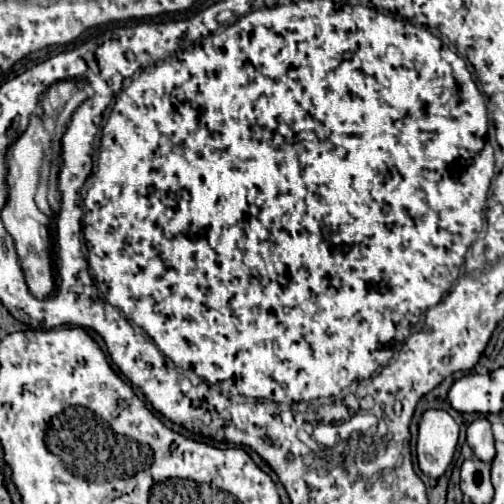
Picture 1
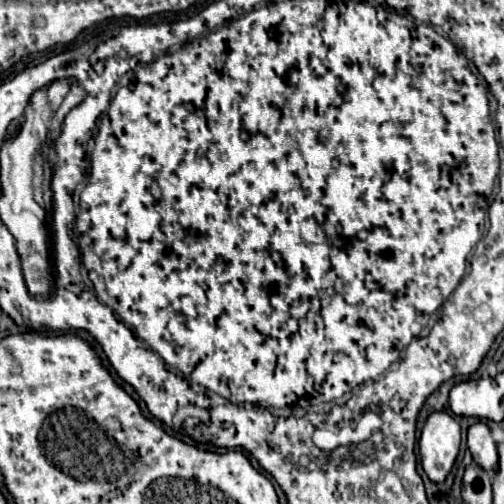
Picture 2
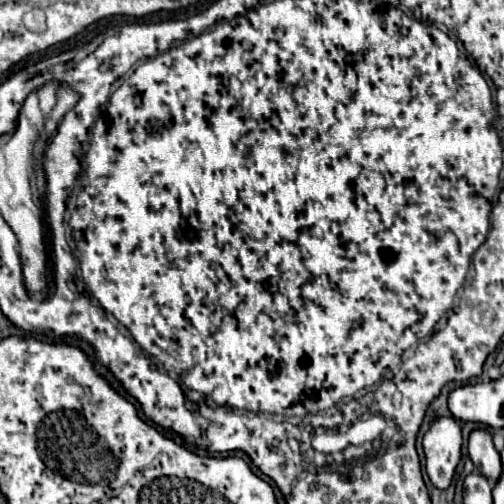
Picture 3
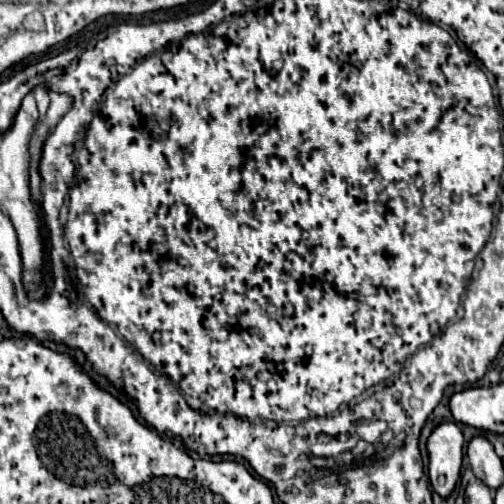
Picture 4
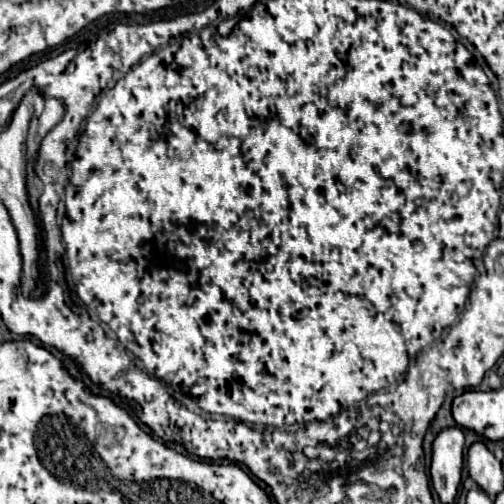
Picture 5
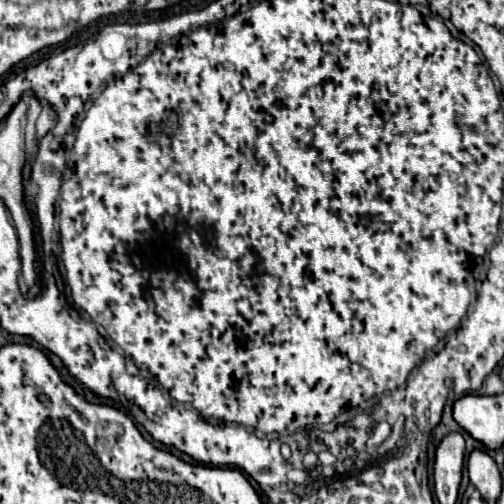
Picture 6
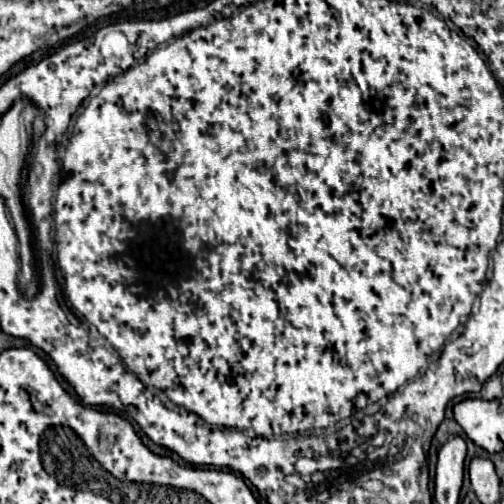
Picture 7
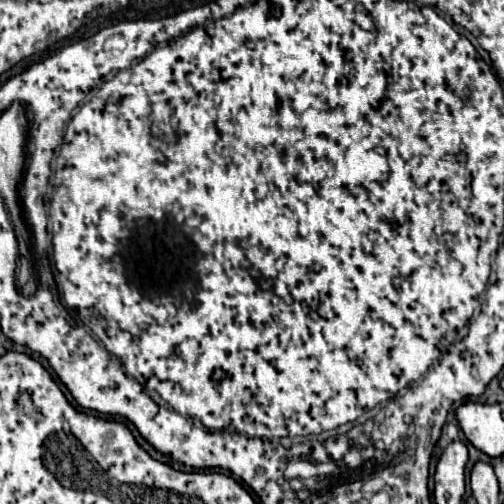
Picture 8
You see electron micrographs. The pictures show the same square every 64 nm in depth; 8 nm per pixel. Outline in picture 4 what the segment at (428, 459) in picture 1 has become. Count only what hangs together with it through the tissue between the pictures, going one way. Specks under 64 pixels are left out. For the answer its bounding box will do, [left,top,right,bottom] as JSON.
[428,422,464,498]

